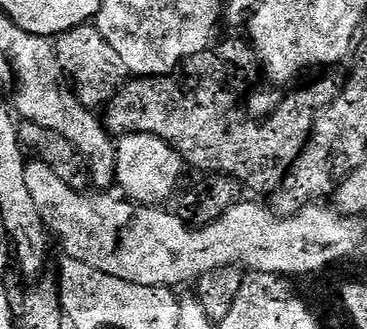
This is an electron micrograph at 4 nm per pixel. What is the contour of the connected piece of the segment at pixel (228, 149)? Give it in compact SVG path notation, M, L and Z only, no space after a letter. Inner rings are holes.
M247 40L224 41L217 49L209 47L201 53L190 55L175 75L125 80L120 90L112 96L112 100L103 106L102 124L116 139L128 137L131 133L154 135L171 145L185 166L193 165L194 168L201 169L201 174L204 175L223 173L226 177L233 177L237 185L247 192L249 189L252 193L270 195L284 181L284 176L303 151L317 115L336 98L338 85L328 77L321 81L312 81L305 89L293 88L293 93L285 101L283 98L263 123L252 119L235 121L232 112L240 101L240 88L248 77L248 68L251 65L254 65L254 54Z

